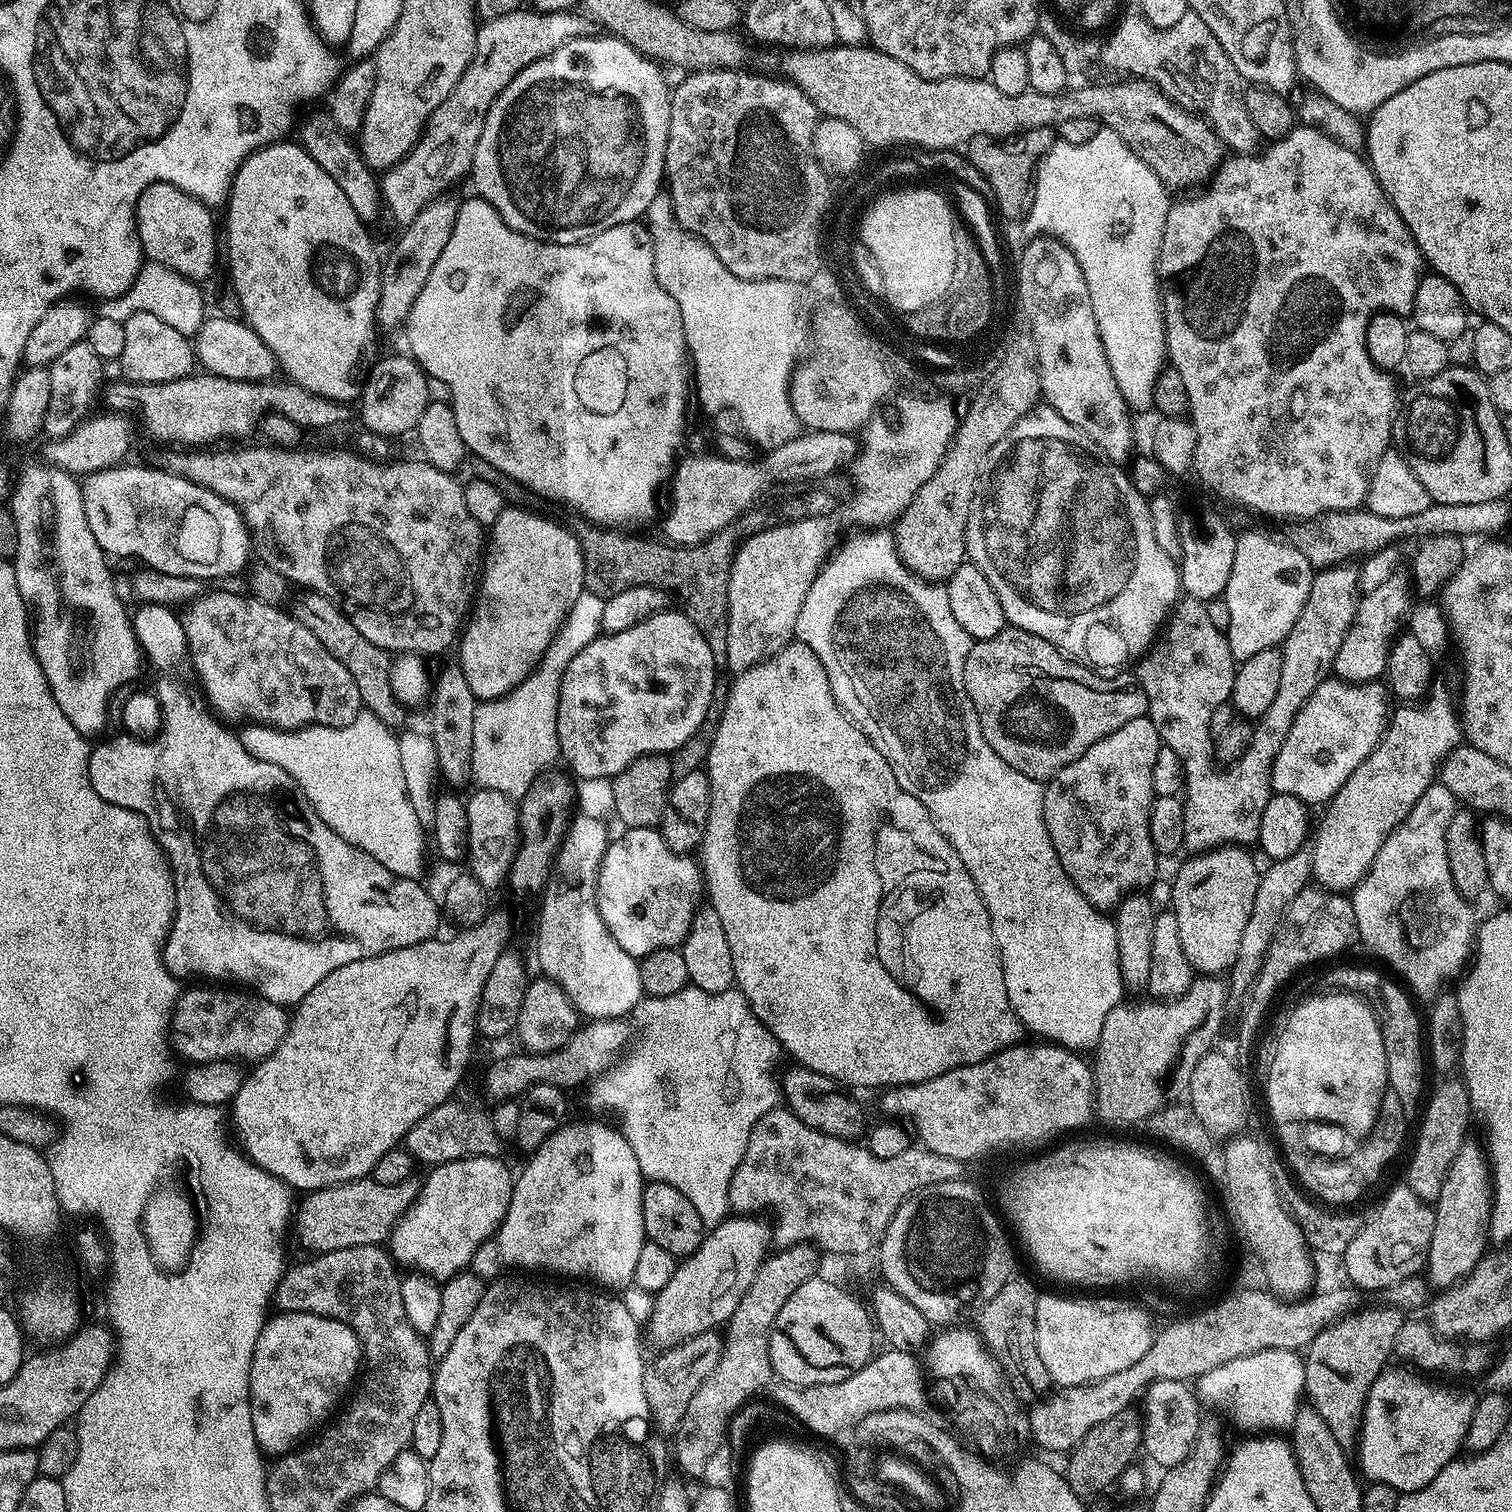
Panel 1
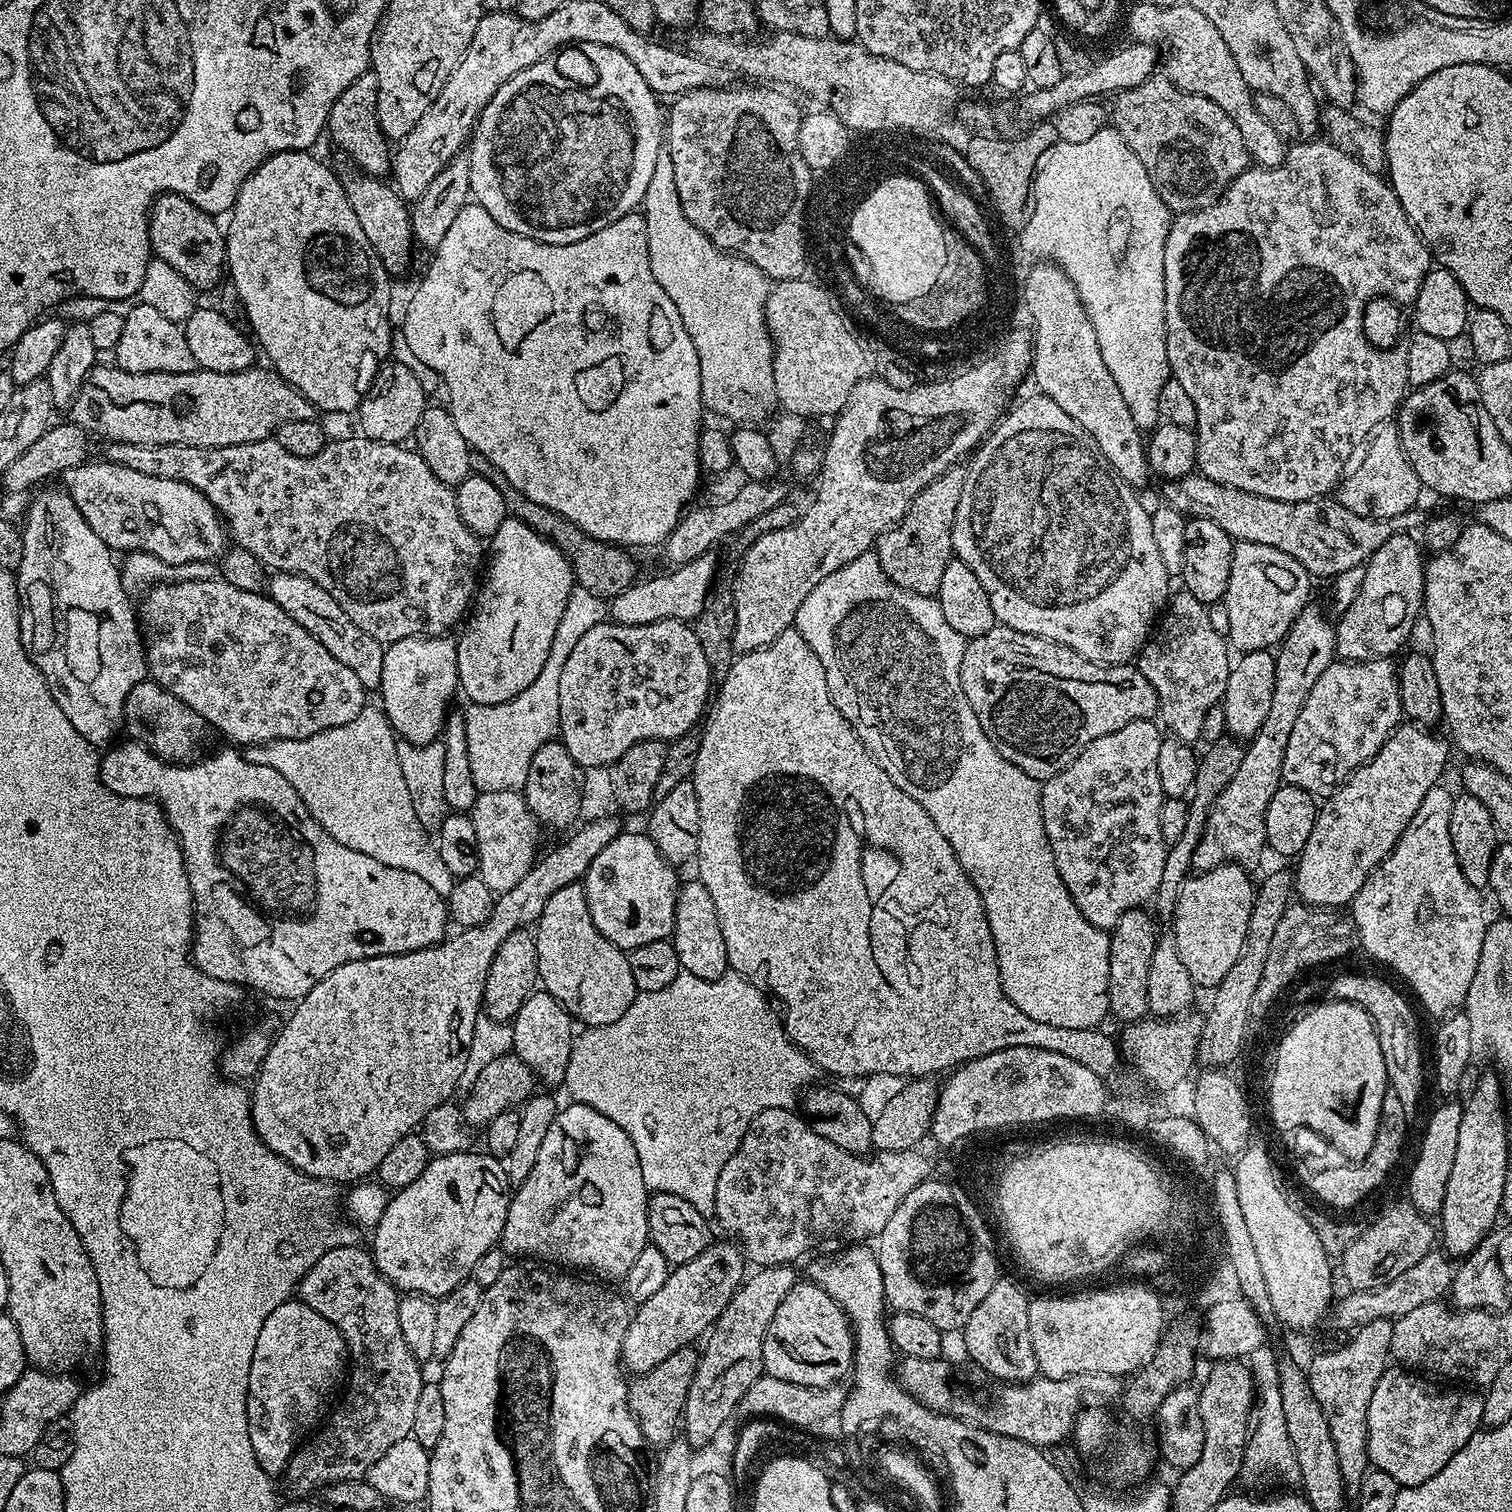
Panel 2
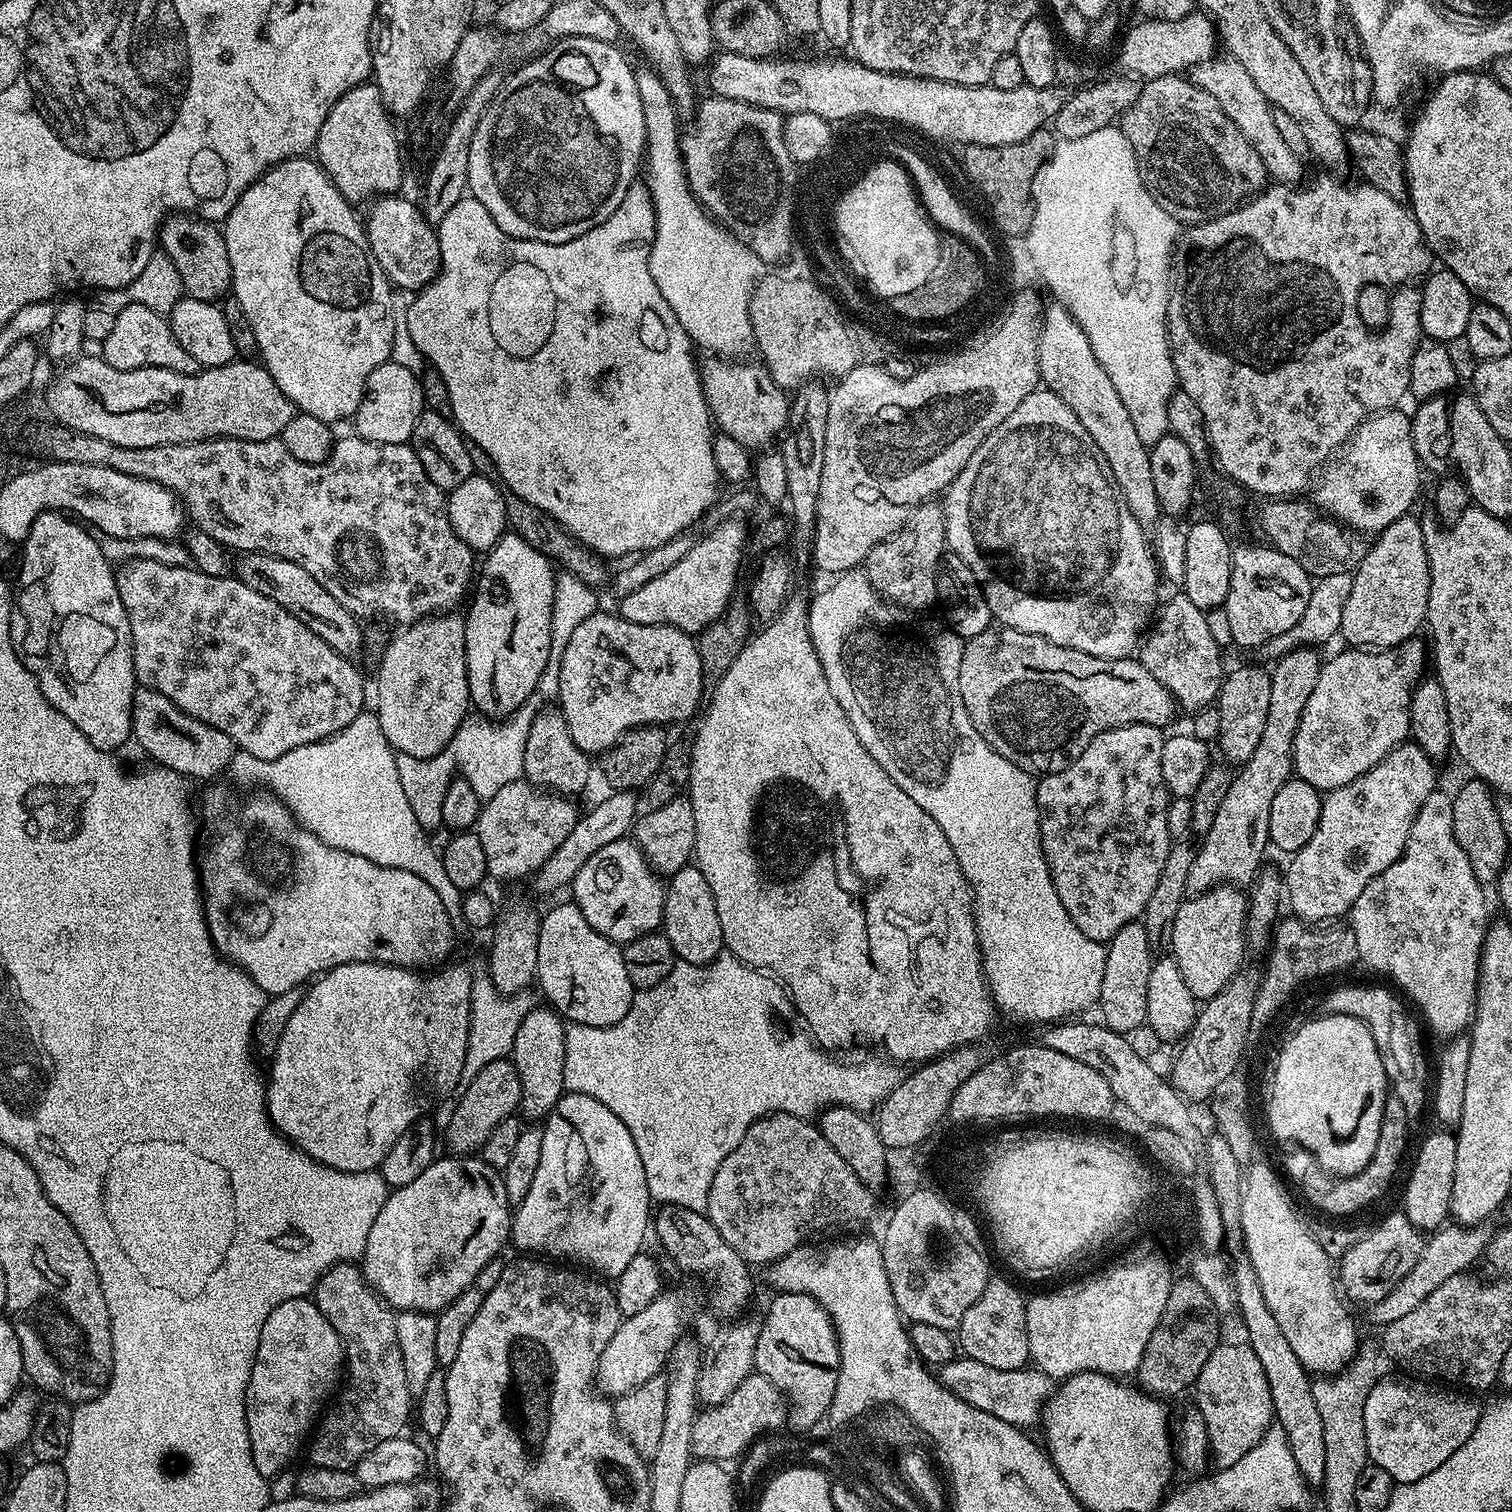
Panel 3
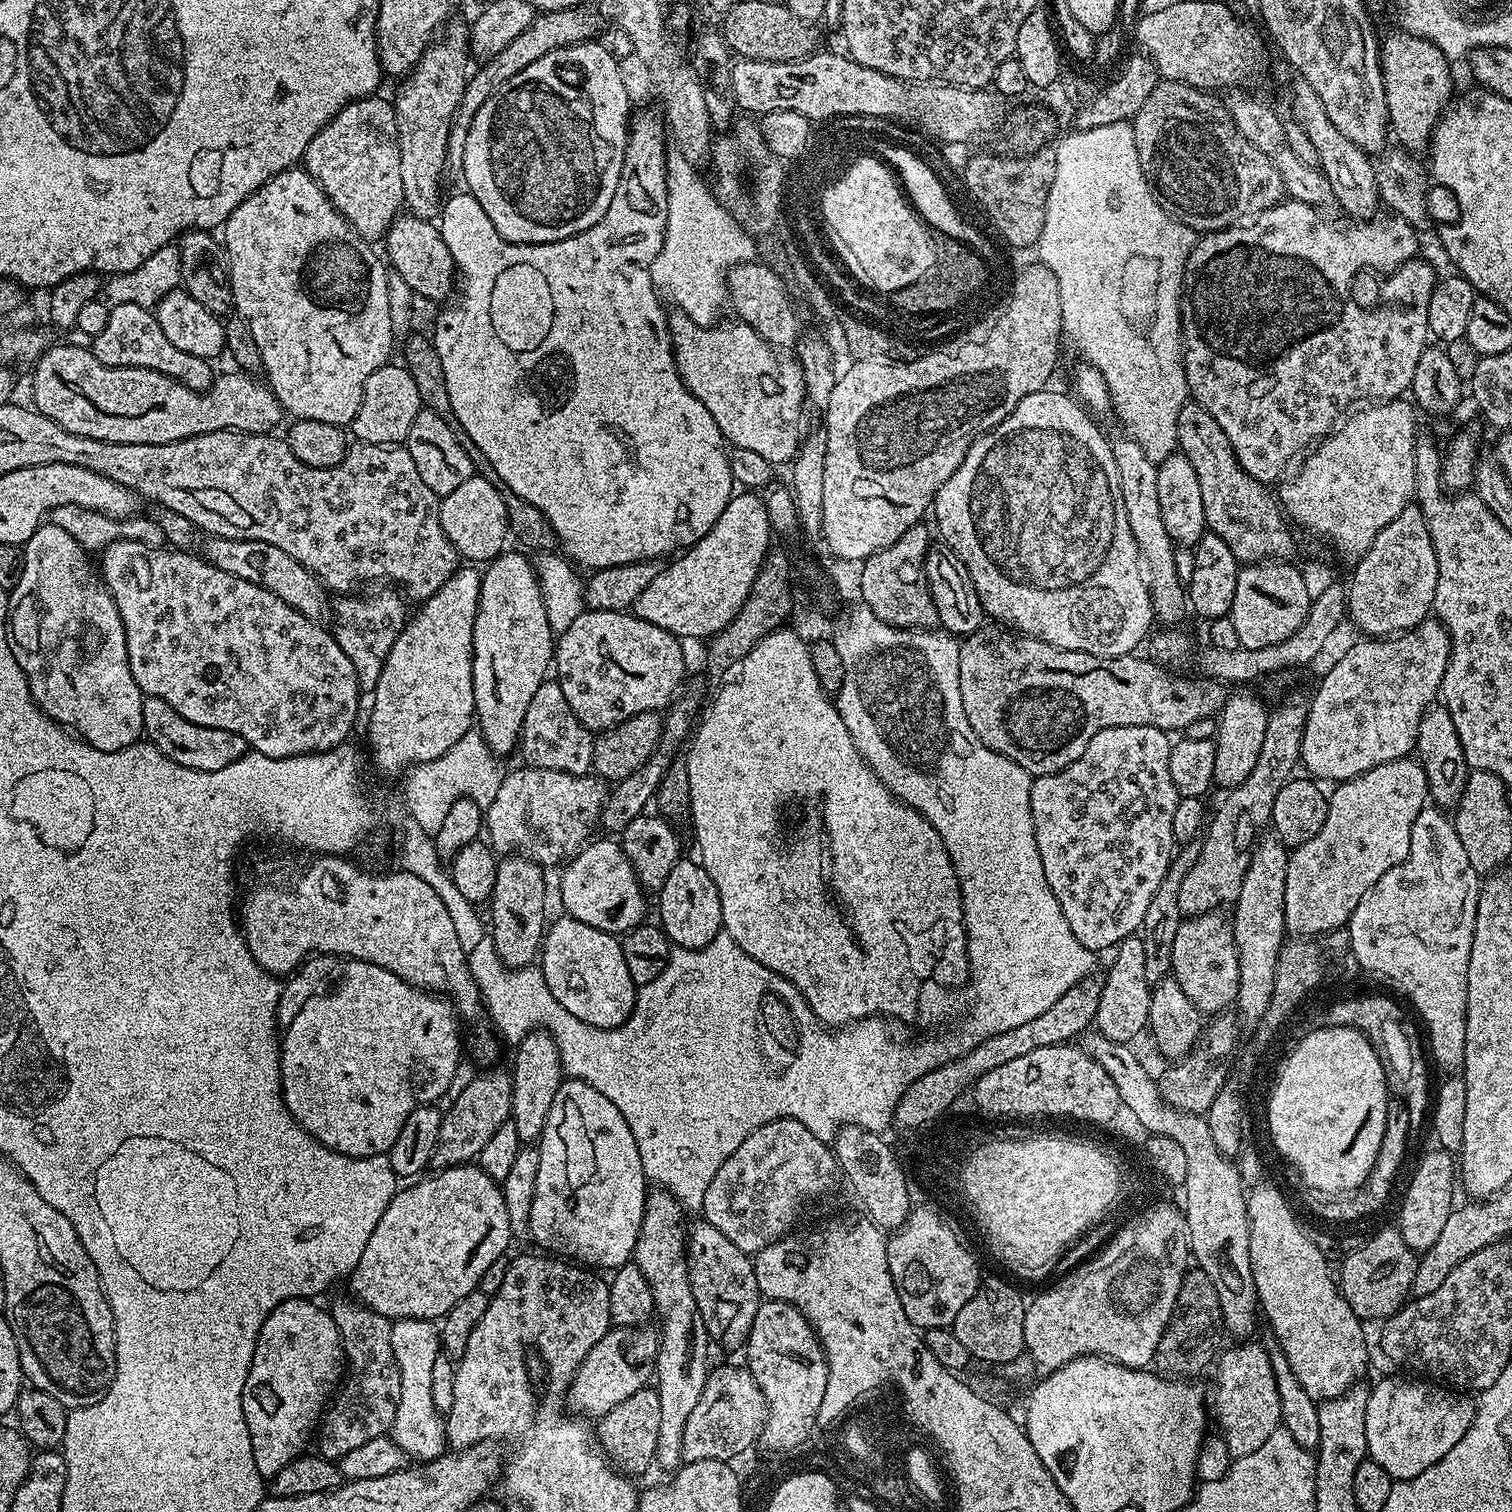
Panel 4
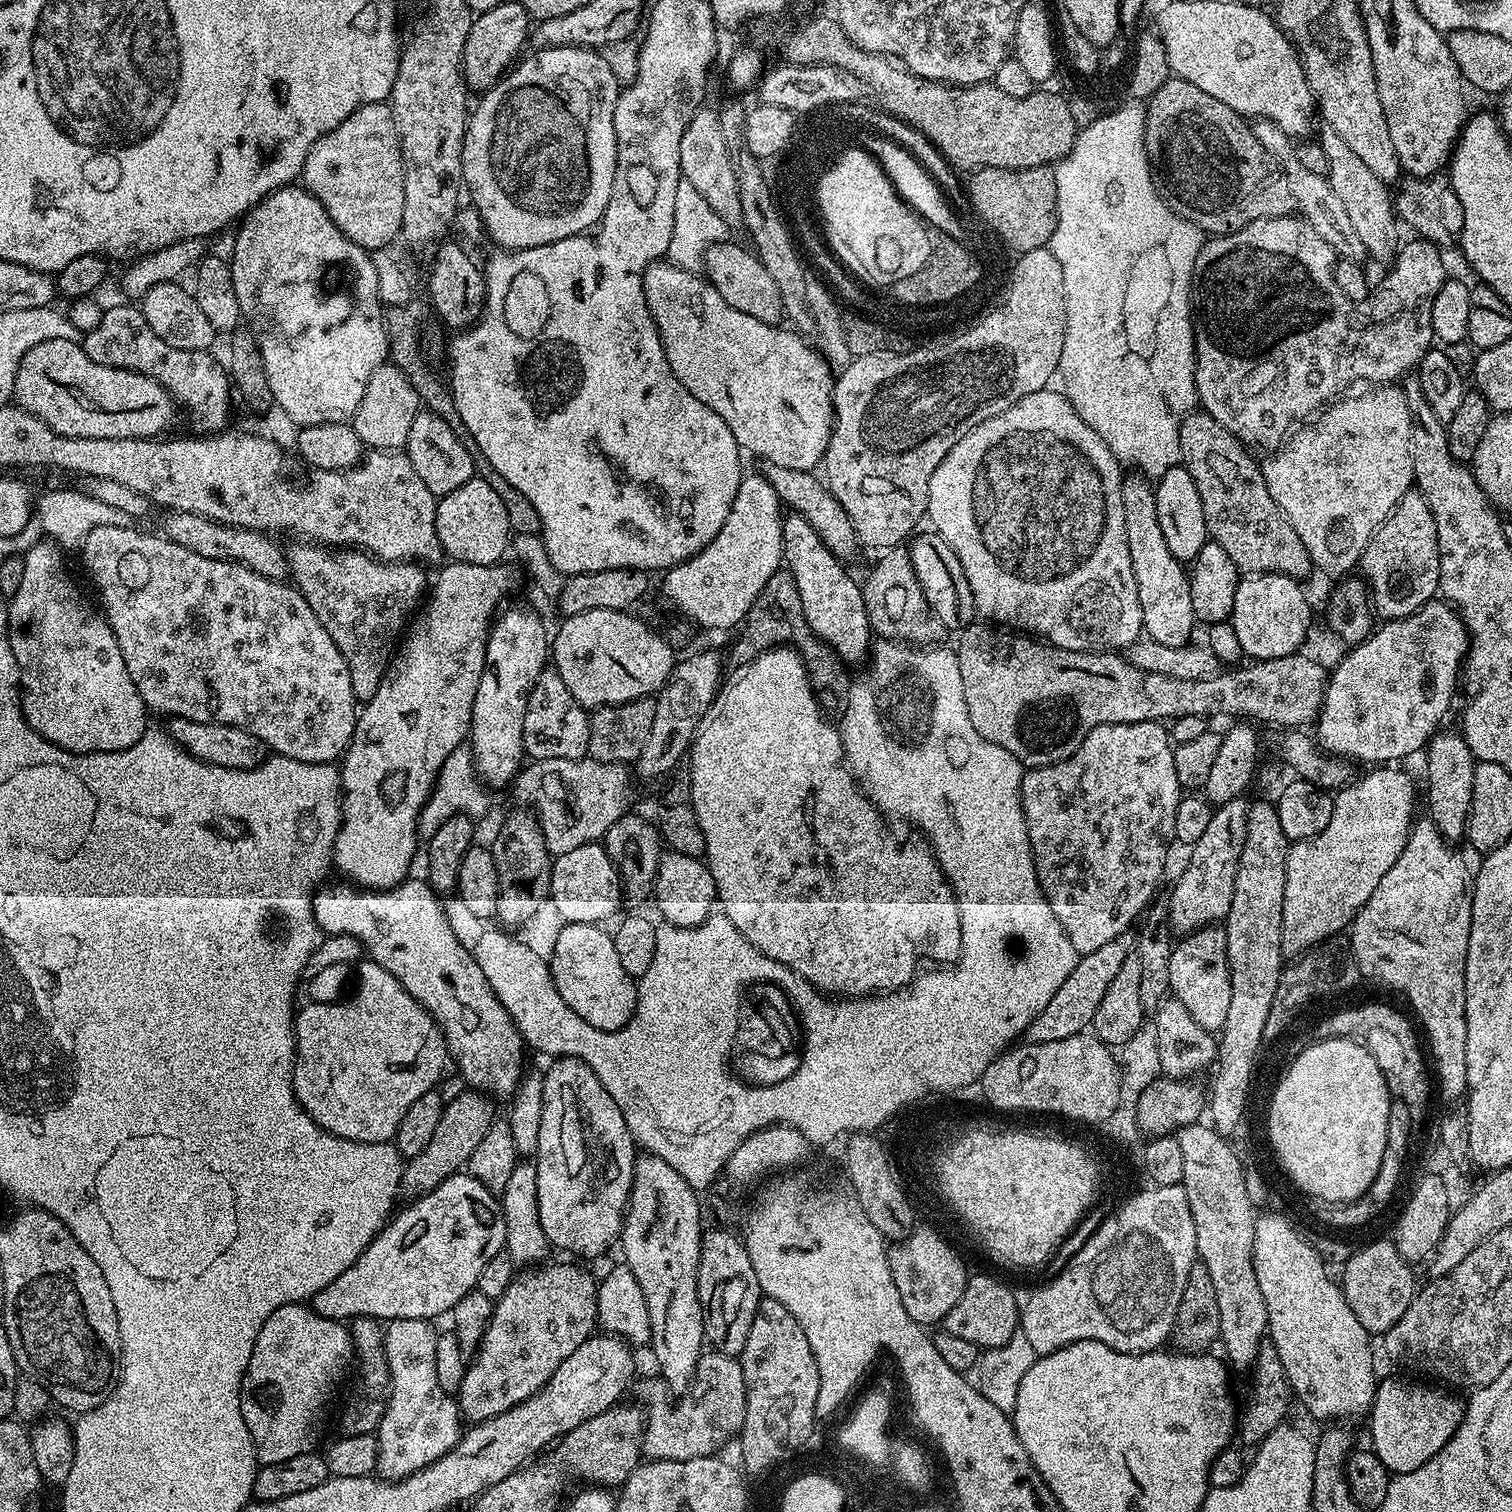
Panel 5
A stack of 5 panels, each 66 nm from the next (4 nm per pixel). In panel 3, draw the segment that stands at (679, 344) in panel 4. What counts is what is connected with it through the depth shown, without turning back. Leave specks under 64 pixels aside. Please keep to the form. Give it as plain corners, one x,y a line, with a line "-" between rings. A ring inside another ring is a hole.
708,358
708,361
703,361
702,371
700,374
700,383
704,386
704,400
708,403
709,413
714,421
715,427
719,429
721,433
729,435
730,438
736,439
740,444
743,444
745,448
749,450
764,450
769,447
768,444
772,439
779,437
781,433
785,431
786,425
784,423
789,423
790,420
790,396
785,389
779,388
775,382
774,378
771,377
771,374
768,372
768,369
765,368
763,363
757,362
757,364
740,364
744,362
729,362
724,358

